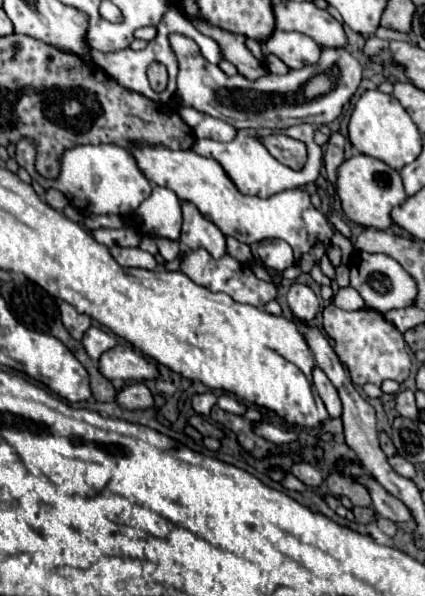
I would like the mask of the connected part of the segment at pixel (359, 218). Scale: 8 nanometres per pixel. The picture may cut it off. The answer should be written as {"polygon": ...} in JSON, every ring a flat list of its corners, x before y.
{"polygon":[[362,153,352,155,340,163,338,179,336,179,336,193,342,203,342,211,346,219,362,227,374,227,374,229,388,229,392,225,392,219,390,219,392,207,406,201,406,191,402,187,402,179,398,171,388,167,380,159,374,159]]}

